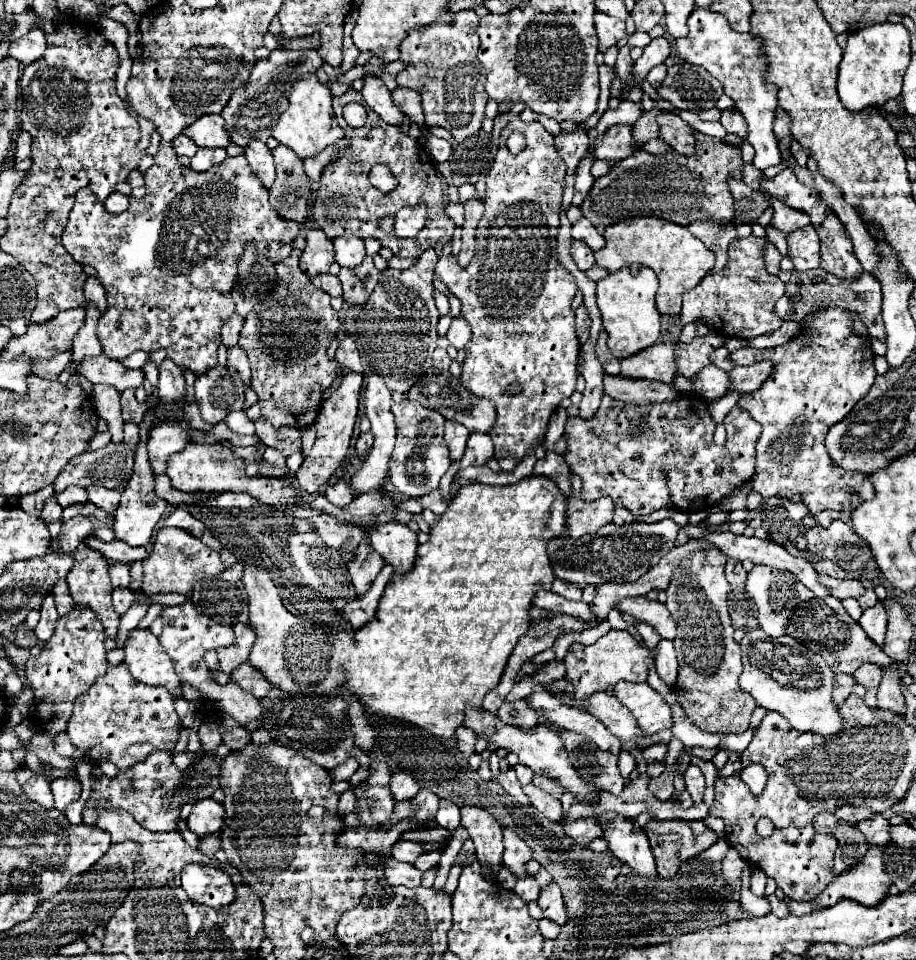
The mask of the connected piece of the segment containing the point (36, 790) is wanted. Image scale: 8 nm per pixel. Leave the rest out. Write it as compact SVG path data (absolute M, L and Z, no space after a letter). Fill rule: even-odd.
M32 776L24 786L22 786L24 794L38 802L40 806L44 808L54 808L54 798L52 798L52 792L50 792L50 782L44 778L44 776Z

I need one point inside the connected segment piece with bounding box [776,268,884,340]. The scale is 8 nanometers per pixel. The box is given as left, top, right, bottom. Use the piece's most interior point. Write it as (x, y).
(863, 295)

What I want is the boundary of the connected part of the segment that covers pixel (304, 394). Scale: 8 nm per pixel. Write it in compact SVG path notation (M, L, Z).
M294 248L288 260L276 264L276 288L246 316L238 346L248 354L252 366L252 390L258 394L262 416L276 428L292 426L300 430L316 420L322 392L338 374L338 362L330 360L326 350L340 330L340 320L324 290L294 286L312 284L300 270L298 258L300 250Z

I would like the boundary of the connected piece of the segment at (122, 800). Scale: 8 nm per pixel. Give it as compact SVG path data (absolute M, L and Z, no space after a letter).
M154 750L152 754L148 754L144 762L128 770L120 770L118 776L114 778L108 778L108 776L92 778L92 794L86 800L86 806L82 810L82 820L84 824L94 826L98 818L96 806L108 804L110 808L130 812L134 820L142 824L144 828L148 828L150 832L168 832L168 830L178 832L180 806L172 806L172 800L176 794L176 786L180 786L180 778L182 778L182 772L174 766L172 754L164 750Z

